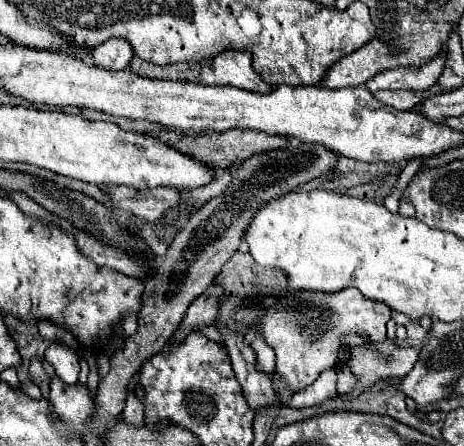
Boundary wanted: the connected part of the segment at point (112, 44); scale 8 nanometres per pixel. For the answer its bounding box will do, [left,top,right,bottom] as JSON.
[93,37,133,69]

